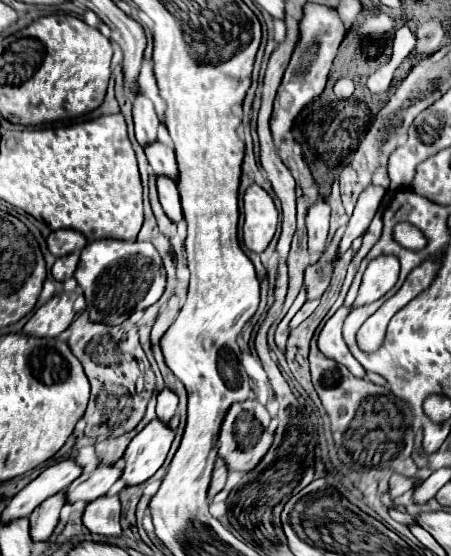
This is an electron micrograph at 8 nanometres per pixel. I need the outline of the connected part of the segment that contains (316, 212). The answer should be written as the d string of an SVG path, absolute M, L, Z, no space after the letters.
M317 199L309 209L305 217L307 235L309 235L309 251L325 251L325 241L329 233L329 205L325 199Z

